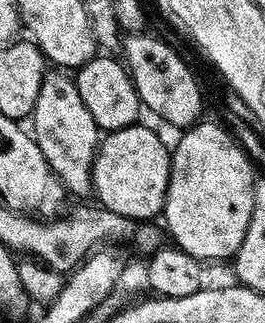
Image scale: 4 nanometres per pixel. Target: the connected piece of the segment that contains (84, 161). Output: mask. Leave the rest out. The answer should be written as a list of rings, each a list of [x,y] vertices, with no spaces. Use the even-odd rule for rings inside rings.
[[[50,69],[42,78],[40,94],[36,97],[32,116],[32,134],[44,161],[48,161],[50,170],[58,176],[62,186],[71,196],[91,194],[90,170],[94,164],[94,155],[98,152],[100,132],[92,113],[80,101],[80,89],[76,89],[73,78],[65,70]]]

